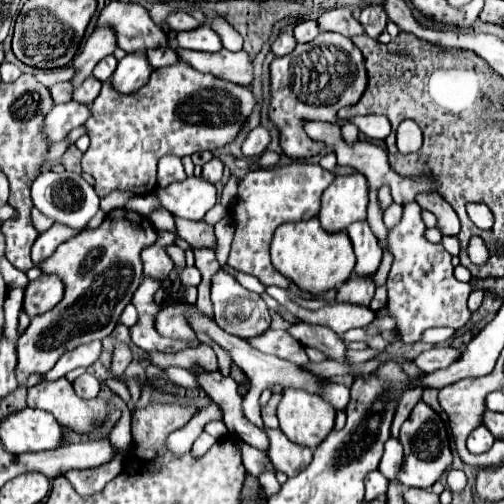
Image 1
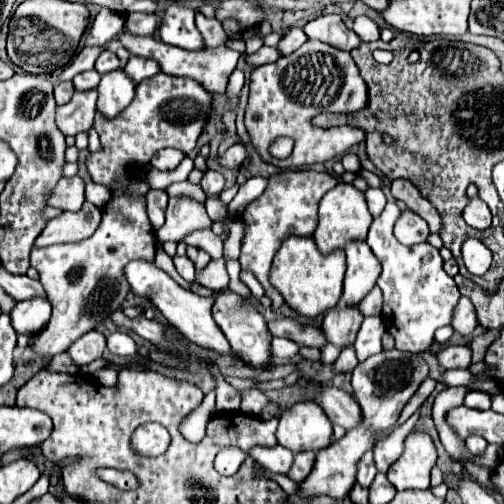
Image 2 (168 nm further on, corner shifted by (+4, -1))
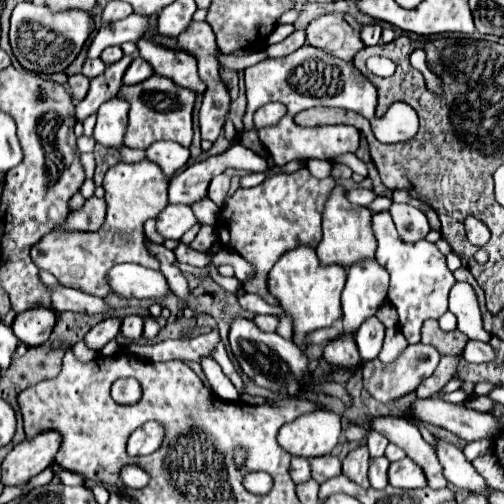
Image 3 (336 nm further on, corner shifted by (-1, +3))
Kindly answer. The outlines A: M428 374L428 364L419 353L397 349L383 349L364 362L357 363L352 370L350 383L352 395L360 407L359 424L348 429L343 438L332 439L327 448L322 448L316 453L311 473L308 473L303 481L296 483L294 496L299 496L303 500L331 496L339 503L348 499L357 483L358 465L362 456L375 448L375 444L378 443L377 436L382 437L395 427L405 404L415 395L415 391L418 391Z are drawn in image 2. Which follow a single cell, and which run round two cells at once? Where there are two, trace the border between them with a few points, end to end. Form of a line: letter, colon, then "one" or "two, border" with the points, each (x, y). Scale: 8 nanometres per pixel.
A: one

